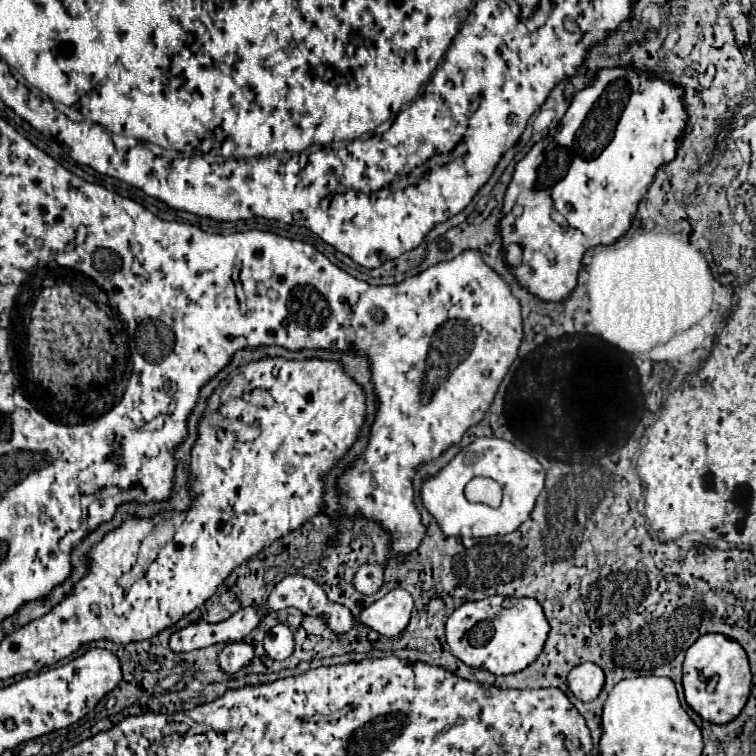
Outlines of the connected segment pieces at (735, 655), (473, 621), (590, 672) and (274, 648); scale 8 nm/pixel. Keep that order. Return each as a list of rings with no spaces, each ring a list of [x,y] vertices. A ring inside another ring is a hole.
[[[704,634],[686,652],[684,660],[684,694],[688,706],[706,722],[732,722],[750,696],[750,666],[744,648],[724,634]]]
[[[490,596],[478,602],[464,602],[446,622],[450,652],[472,668],[490,670],[496,676],[514,674],[530,666],[544,648],[550,624],[534,598]]]
[[[584,662],[568,674],[568,686],[582,702],[594,700],[604,686],[604,672],[594,662]]]
[[[276,624],[266,632],[264,648],[272,660],[284,660],[294,652],[294,636],[286,624]]]

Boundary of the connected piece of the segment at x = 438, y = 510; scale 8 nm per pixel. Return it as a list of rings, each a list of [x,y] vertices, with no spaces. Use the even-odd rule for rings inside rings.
[[[476,438],[470,446],[462,448],[436,476],[426,478],[420,490],[424,508],[432,514],[446,536],[462,538],[490,538],[496,534],[514,532],[532,512],[538,494],[544,488],[544,468],[528,452],[516,448],[502,438]],[[474,476],[494,478],[504,492],[502,504],[490,508],[484,504],[470,504],[464,498],[464,486]]]

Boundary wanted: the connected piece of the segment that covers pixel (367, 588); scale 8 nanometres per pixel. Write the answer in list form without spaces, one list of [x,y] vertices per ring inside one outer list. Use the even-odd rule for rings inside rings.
[[[366,564],[360,566],[360,570],[354,576],[354,586],[362,594],[374,594],[382,586],[384,568],[380,564]]]

